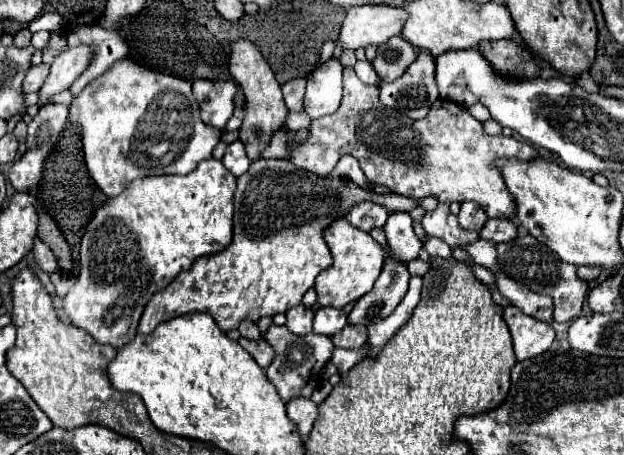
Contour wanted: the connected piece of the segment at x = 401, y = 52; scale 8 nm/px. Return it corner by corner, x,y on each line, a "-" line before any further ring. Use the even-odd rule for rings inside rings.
393,36
379,46
373,68
383,82
393,82
409,68
415,58
417,50
407,40
401,40
401,36

